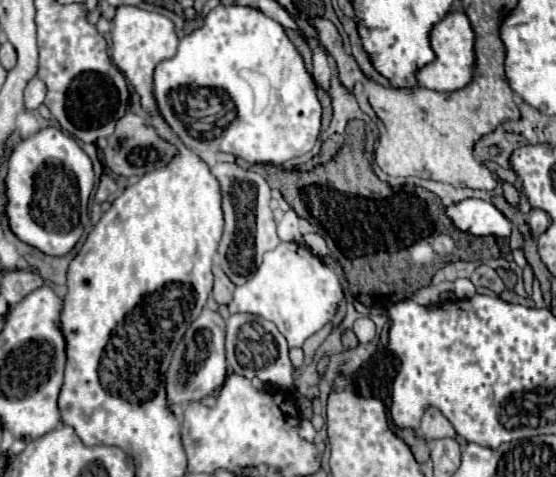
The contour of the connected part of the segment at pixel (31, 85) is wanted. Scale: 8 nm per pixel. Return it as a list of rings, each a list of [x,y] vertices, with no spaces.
[[[32,77],[24,89],[24,107],[38,109],[42,105],[44,97],[46,97],[46,85],[38,77]]]

